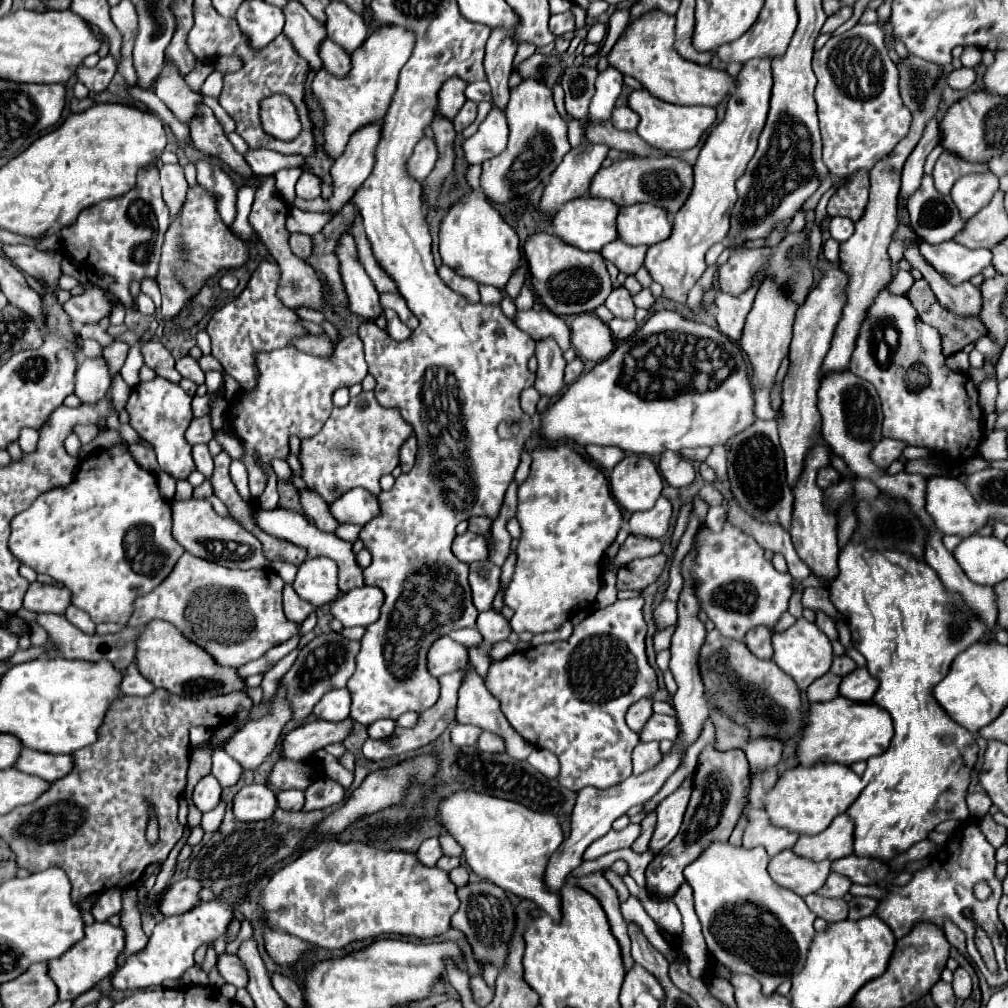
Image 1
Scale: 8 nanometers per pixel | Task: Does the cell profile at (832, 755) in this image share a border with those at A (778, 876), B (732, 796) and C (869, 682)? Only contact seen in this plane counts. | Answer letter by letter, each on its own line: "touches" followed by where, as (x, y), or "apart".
A: apart
B: apart
C: touches (854, 701)

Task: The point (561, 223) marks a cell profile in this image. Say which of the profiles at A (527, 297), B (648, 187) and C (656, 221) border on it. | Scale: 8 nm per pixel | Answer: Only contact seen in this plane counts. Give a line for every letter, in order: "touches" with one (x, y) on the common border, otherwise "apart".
A: apart
B: touches (605, 198)
C: touches (615, 223)

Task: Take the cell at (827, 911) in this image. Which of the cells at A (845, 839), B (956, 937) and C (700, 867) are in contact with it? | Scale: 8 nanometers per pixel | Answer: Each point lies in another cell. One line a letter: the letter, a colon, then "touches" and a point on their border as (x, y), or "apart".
A: apart
B: apart
C: touches (809, 907)

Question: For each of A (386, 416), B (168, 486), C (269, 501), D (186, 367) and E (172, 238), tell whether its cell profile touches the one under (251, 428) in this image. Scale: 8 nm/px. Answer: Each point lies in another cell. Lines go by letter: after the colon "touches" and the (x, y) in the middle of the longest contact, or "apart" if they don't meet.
A: touches (321, 427)
B: apart
C: touches (264, 488)
D: apart
E: apart

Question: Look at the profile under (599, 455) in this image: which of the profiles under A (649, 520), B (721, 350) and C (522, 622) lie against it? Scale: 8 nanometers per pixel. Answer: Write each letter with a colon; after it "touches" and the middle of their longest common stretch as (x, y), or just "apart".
A: apart
B: touches (606, 446)
C: touches (596, 464)

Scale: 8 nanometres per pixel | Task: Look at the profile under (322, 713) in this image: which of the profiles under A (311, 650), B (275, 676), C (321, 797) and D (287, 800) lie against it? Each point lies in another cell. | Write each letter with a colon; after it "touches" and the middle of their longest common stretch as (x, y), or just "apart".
A: touches (324, 694)
B: apart
C: apart
D: apart

